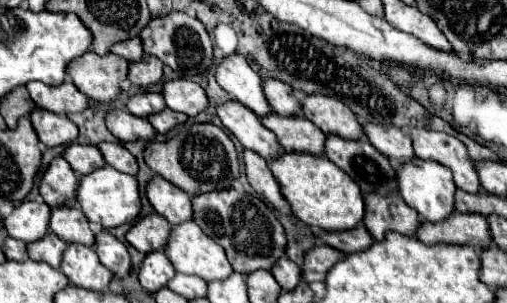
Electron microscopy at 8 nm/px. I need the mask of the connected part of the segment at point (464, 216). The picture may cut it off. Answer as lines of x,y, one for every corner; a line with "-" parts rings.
451,213
445,221
423,221
415,233
423,243
457,243
471,245
481,251
491,243
491,233
487,229
487,219
479,213

